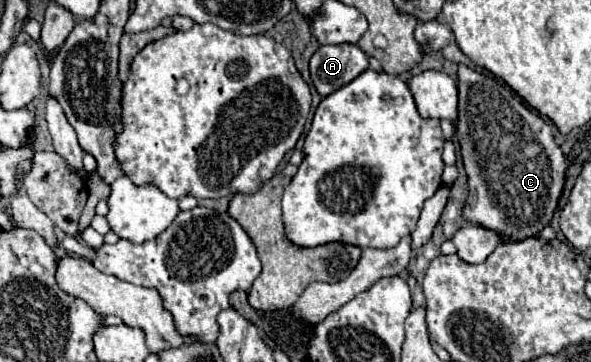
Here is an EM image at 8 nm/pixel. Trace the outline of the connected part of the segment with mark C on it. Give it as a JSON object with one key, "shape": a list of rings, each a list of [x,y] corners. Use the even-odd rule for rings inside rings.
{"shape":[[[458,65],[458,91],[460,105],[456,137],[470,179],[470,195],[464,207],[464,217],[472,223],[480,223],[486,229],[500,231],[504,235],[504,241],[534,237],[544,225],[550,223],[560,191],[564,187],[566,159],[562,155],[562,149],[554,143],[550,125],[540,115],[530,111],[512,87],[508,87],[494,75],[484,75],[466,65]]]}

